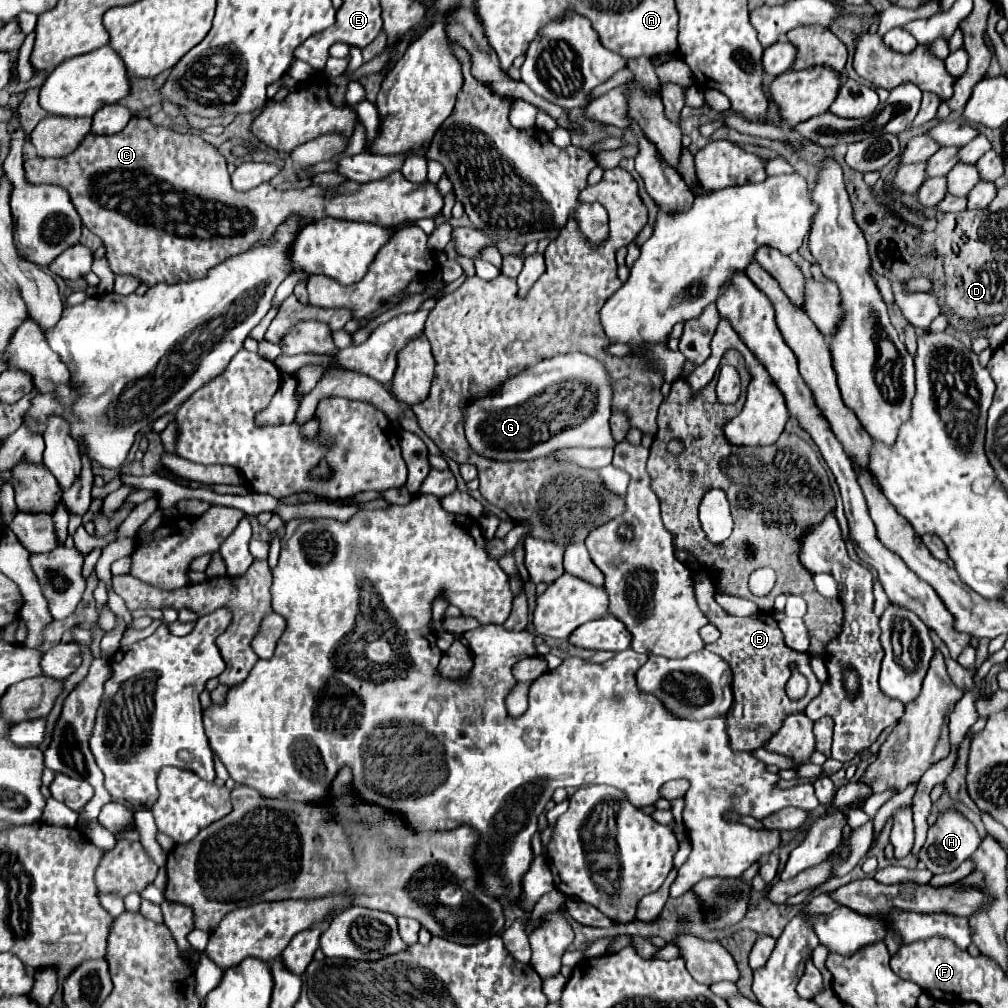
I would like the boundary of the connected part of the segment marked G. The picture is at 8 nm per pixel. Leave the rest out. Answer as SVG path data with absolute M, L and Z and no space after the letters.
M572 352L542 360L524 370L522 374L510 378L496 394L470 402L464 408L466 438L478 454L494 460L536 460L540 456L550 454L552 450L576 446L588 448L610 446L614 449L617 442L611 435L610 412L612 412L612 380L606 374L604 364L600 364L596 358L588 354Z

